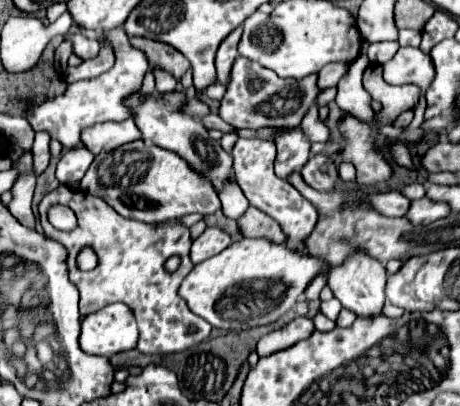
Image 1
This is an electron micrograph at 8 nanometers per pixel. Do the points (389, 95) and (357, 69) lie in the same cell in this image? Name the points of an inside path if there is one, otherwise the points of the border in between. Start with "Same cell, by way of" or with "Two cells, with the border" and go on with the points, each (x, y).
Two cells, with the border (371, 63), (364, 72), (363, 85), (366, 89), (366, 92), (370, 93), (372, 100)

